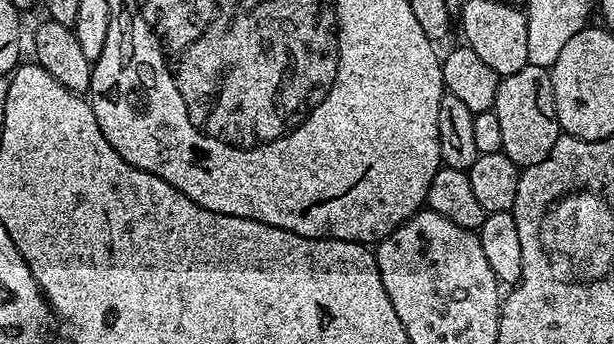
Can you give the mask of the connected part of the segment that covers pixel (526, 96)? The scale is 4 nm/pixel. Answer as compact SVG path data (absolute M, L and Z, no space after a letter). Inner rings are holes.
M526 65L516 71L516 75L508 75L498 82L492 111L496 119L500 119L500 135L504 139L502 152L520 167L535 165L540 163L540 159L548 159L556 139L560 136L554 106L554 84L550 75L549 68Z

